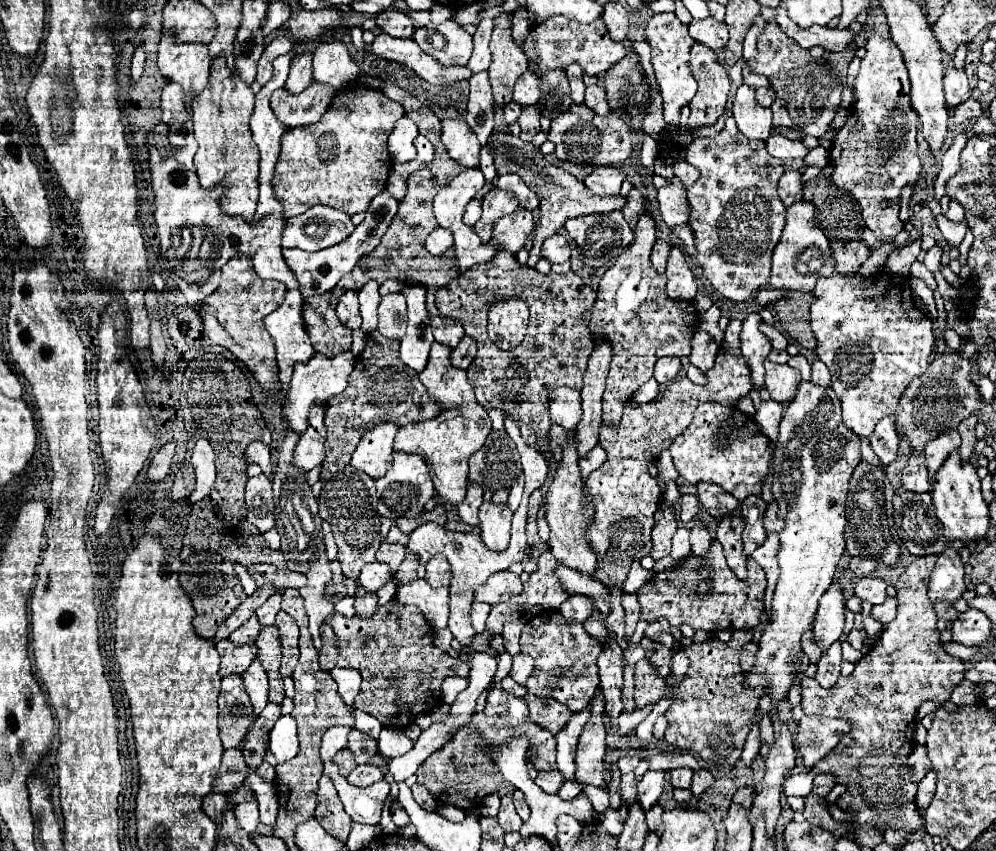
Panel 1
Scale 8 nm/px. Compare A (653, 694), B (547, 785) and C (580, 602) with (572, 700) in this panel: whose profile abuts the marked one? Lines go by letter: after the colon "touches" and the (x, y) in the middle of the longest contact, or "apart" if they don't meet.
A: apart
B: apart
C: touches (567, 620)

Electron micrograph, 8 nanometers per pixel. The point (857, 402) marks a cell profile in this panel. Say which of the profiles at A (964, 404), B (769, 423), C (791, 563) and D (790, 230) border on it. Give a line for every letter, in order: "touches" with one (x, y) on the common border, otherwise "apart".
A: touches (910, 383)
B: apart
C: touches (841, 413)
D: touches (832, 271)

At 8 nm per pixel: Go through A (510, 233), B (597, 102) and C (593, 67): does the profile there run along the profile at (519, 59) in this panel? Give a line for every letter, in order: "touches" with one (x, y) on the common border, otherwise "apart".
A: apart
B: apart
C: touches (525, 53)

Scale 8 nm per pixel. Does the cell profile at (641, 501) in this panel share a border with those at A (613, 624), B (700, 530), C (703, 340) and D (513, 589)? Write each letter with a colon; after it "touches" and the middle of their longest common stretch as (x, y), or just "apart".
A: touches (615, 586)
B: apart
C: touches (713, 365)
D: apart

